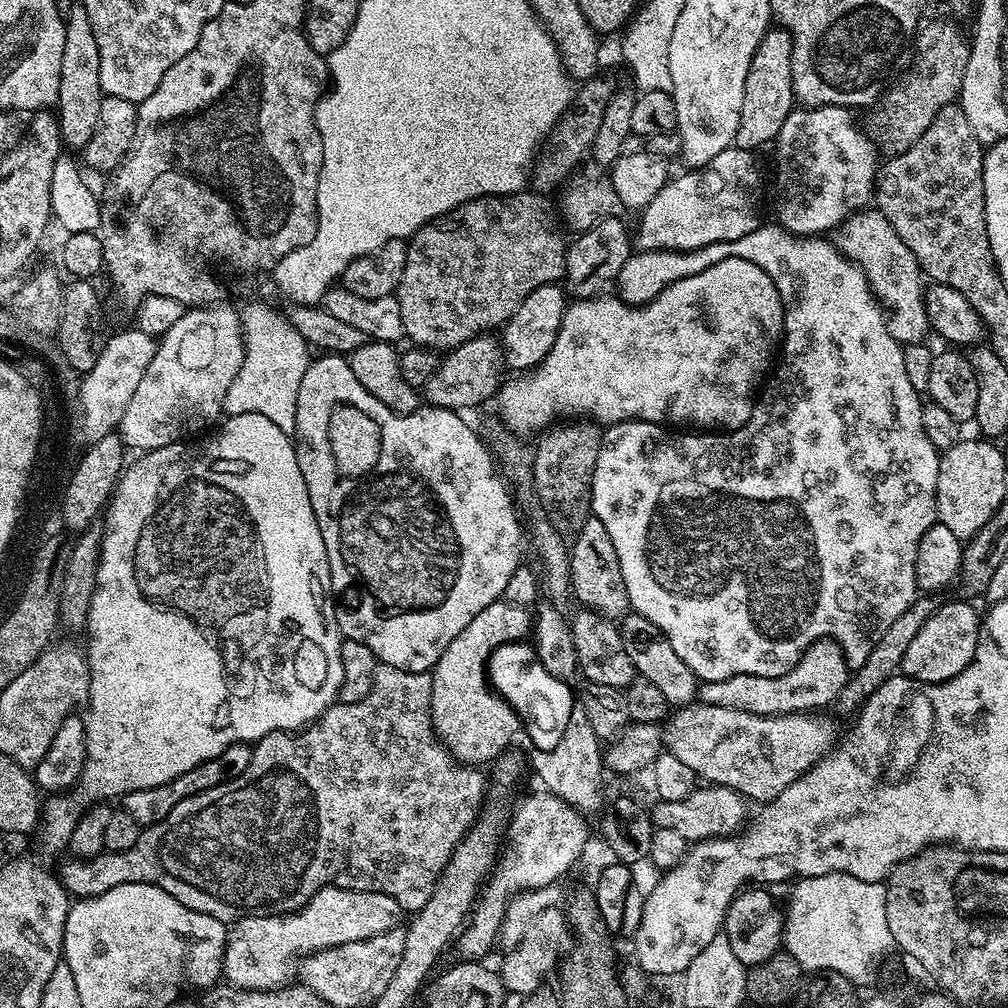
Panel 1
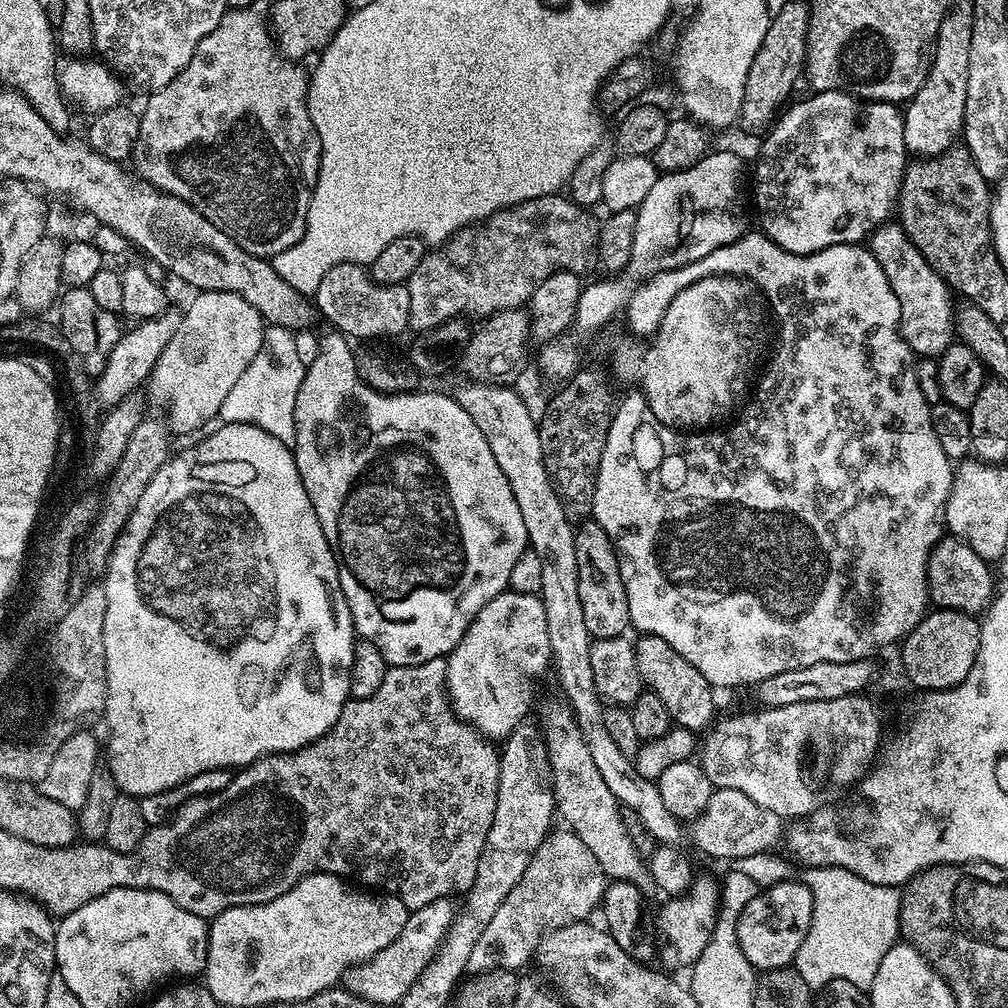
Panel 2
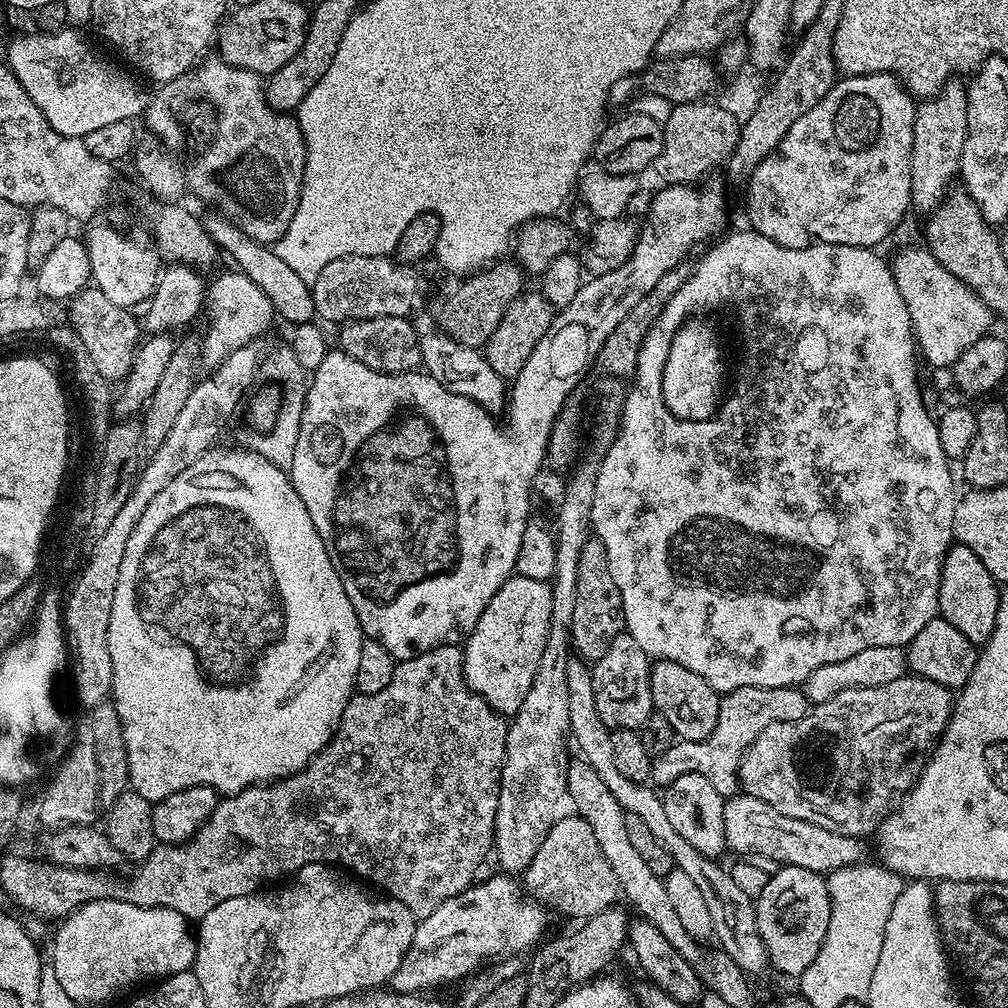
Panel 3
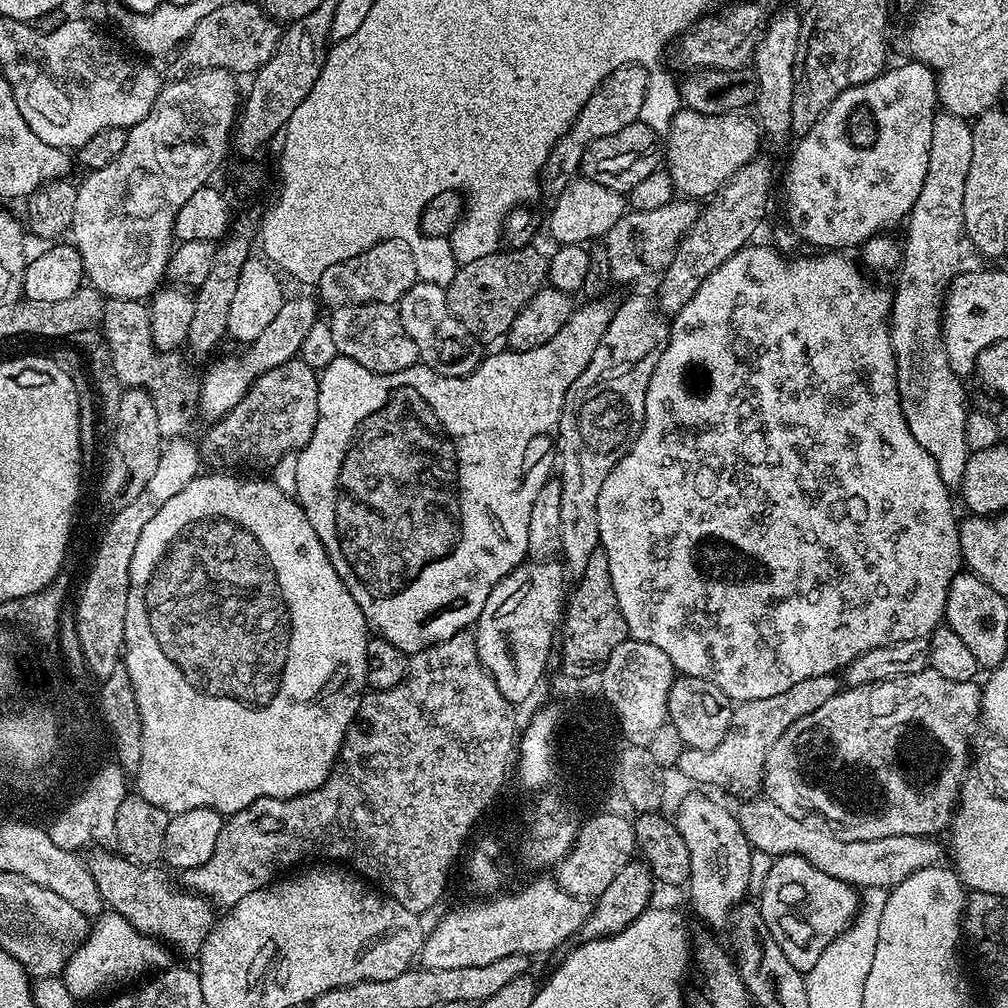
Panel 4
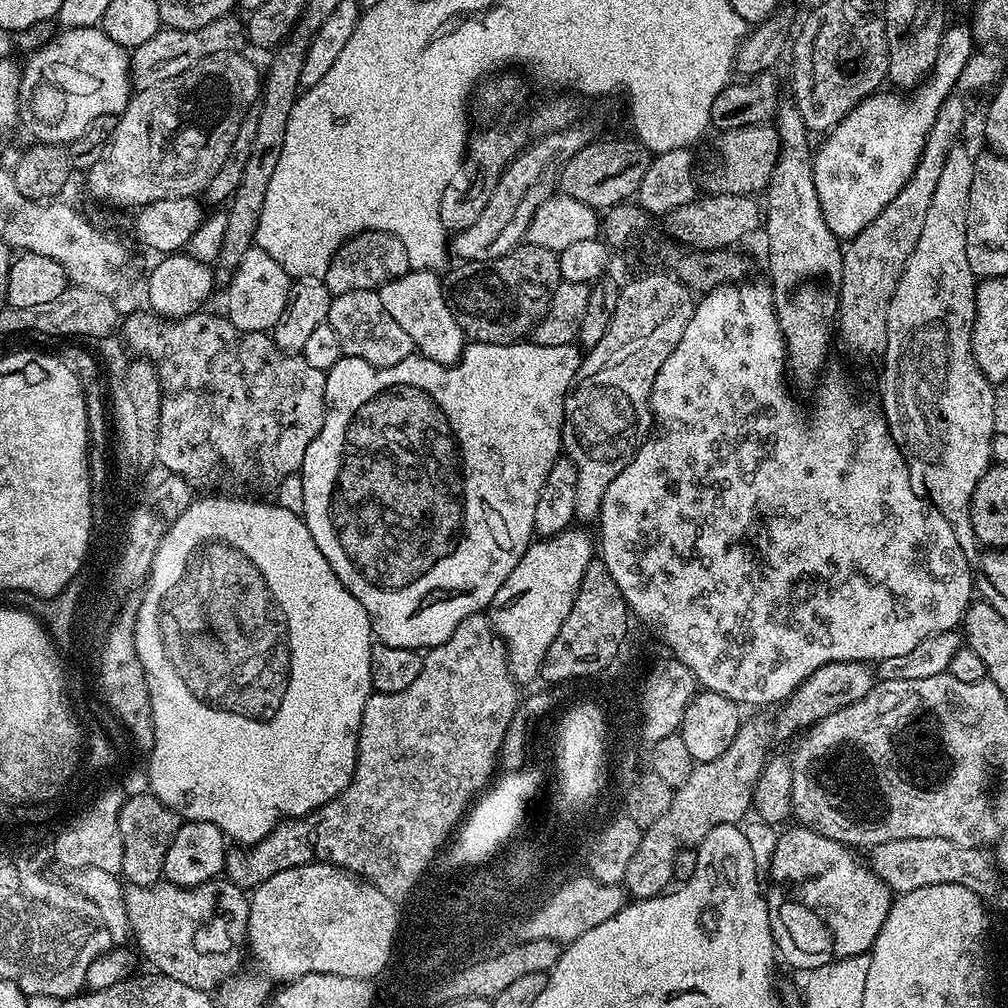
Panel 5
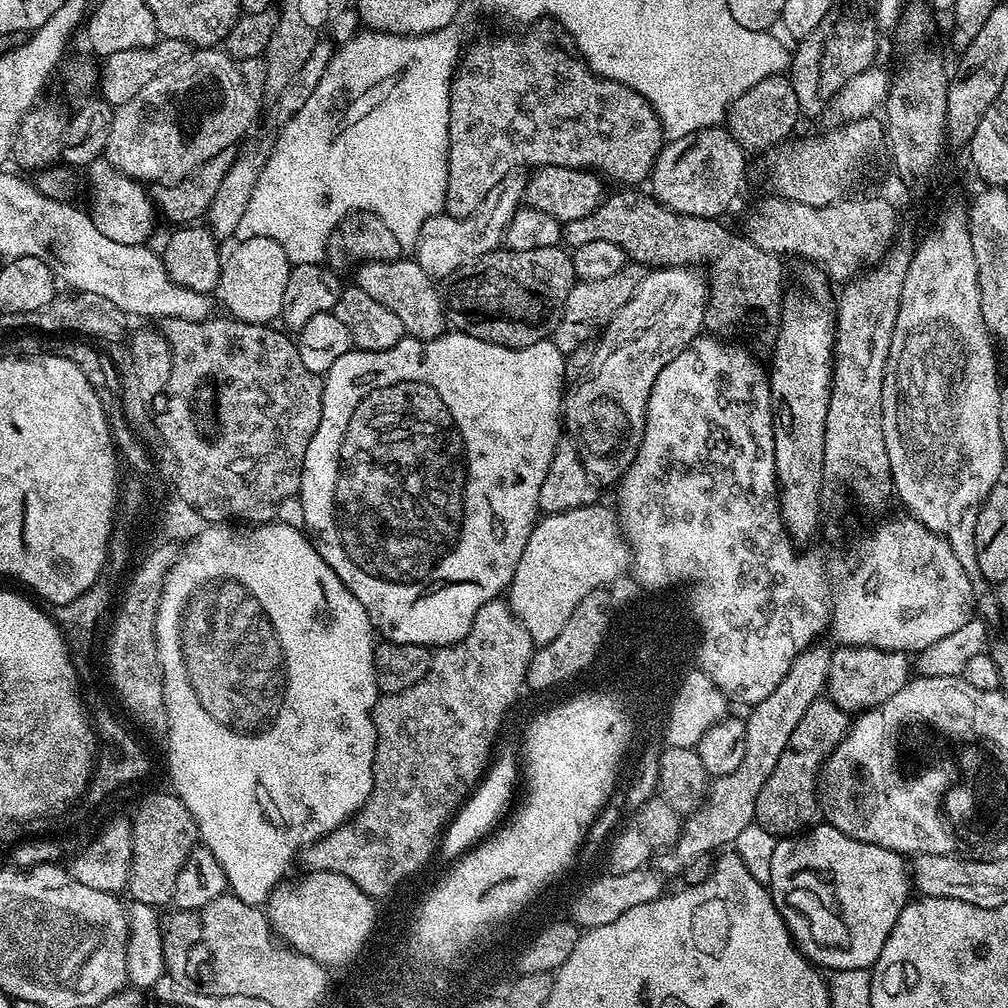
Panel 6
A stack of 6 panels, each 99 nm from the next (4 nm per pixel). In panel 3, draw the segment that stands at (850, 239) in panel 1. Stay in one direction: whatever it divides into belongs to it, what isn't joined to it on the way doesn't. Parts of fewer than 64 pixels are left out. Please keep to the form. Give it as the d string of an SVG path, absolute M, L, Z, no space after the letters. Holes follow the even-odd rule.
M927 247L904 248L896 257L891 257L890 263L894 278L898 282L898 290L906 302L906 310L910 314L912 334L916 337L916 347L919 355L923 359L924 356L928 359L927 367L929 369L951 368L954 362L958 362L962 350L974 346L974 342L989 335L991 328L988 327L991 326L992 320L994 321L994 313L986 306L986 302L982 302L982 298L978 298L978 294L973 288L968 288L958 278L954 278L954 274L950 274L950 270L946 270L946 266L939 264Z

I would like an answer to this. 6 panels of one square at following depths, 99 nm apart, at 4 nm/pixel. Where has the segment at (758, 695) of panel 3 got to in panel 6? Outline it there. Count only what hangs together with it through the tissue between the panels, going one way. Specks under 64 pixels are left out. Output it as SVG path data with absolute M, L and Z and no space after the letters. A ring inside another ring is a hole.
M840 646L832 652L826 685L827 699L833 700L842 711L859 714L876 708L886 698L894 698L910 679L910 660L905 653L887 652L870 646Z

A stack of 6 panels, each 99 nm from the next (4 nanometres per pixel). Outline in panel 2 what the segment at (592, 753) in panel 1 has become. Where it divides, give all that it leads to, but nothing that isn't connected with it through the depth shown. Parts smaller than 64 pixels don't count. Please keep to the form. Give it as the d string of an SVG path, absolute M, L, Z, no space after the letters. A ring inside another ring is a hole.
M566 704L552 705L544 714L545 744L548 747L548 761L551 764L552 793L556 799L556 812L565 825L598 858L605 877L609 881L625 880L641 890L653 887L652 875L648 872L645 857L640 856L634 842L627 834L625 813L622 805L610 794L602 774L595 768L590 750L582 741L581 731L574 722L572 711Z

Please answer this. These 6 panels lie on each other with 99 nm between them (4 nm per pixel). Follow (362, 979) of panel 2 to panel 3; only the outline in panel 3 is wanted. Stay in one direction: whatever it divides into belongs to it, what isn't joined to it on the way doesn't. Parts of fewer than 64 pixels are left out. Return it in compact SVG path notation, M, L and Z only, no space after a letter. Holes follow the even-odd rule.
M499 875L490 877L485 884L473 883L454 898L446 898L442 906L417 923L410 950L406 950L398 970L392 975L391 991L420 994L428 990L424 988L436 988L451 980L463 981L493 958L527 953L545 935L548 916L536 905L539 903L522 894L521 885L517 881L516 885L511 875Z

